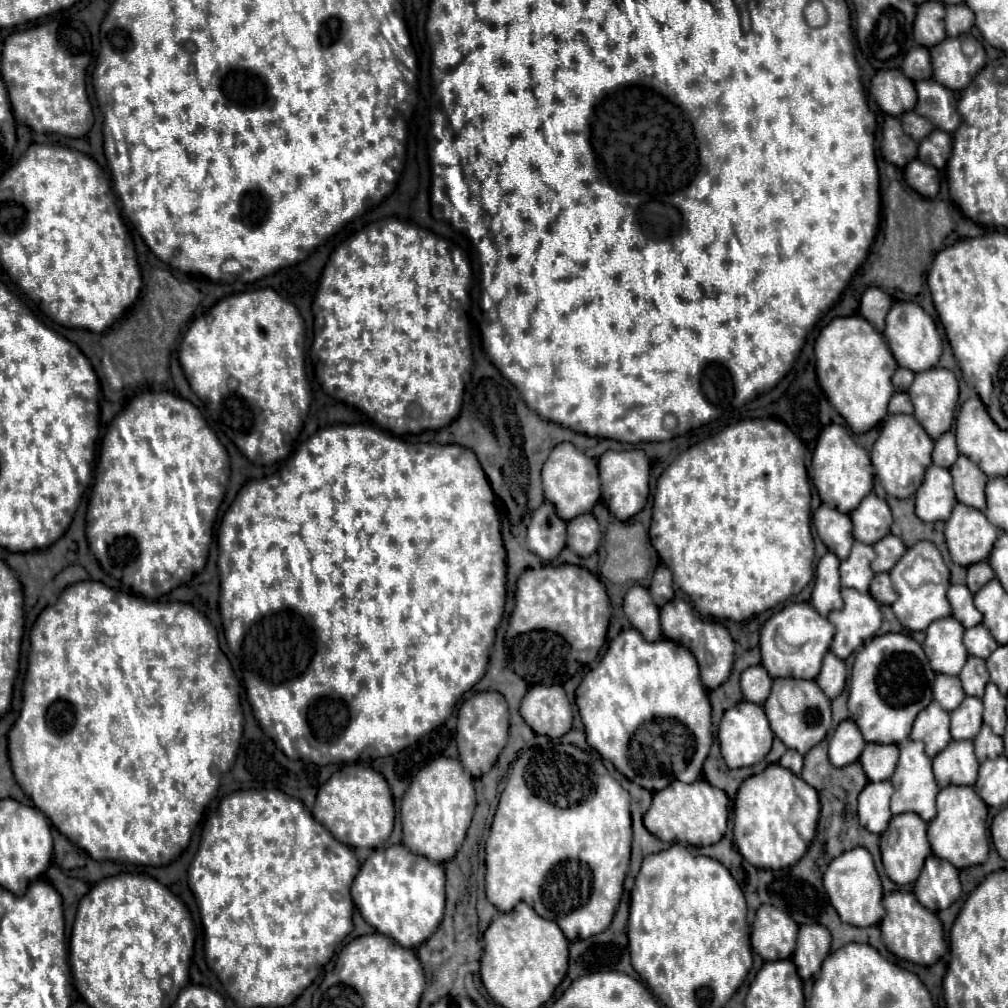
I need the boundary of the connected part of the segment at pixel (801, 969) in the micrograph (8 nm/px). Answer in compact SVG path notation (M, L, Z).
M801 925L793 963L801 979L811 979L819 973L823 959L831 947L831 933L823 925Z

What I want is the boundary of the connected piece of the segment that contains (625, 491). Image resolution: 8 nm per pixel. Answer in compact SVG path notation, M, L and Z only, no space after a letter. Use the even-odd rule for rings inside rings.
M641 449L605 451L599 457L599 477L601 477L601 497L617 519L625 521L643 509L649 495L649 459Z

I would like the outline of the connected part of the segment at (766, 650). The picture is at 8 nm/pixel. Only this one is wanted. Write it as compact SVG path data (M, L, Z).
M811 603L787 605L761 627L761 665L771 677L815 679L821 669L823 655L829 651L833 635L833 625L821 617Z

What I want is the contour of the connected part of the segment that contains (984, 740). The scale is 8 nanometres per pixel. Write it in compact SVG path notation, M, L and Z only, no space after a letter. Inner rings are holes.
M987 725L981 727L981 731L973 739L973 743L975 743L975 753L977 753L979 761L1003 755L1003 739L999 735L995 735Z

